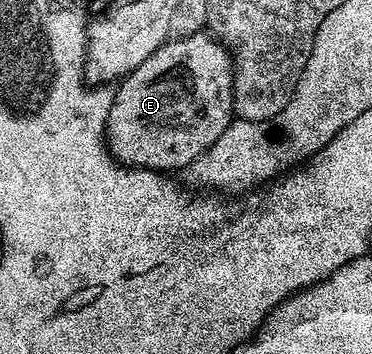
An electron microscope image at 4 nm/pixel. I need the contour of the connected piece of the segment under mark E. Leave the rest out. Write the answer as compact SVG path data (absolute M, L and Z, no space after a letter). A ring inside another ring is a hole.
M199 32L183 38L174 38L167 40L160 48L156 48L156 52L152 56L148 56L148 60L144 60L144 64L140 64L140 68L136 68L117 83L114 90L114 103L106 117L106 149L119 164L124 166L137 166L139 170L157 170L159 172L185 171L220 138L224 128L228 128L228 124L234 117L234 76L229 50L209 32Z

